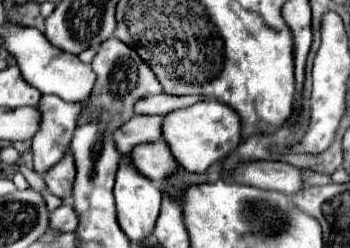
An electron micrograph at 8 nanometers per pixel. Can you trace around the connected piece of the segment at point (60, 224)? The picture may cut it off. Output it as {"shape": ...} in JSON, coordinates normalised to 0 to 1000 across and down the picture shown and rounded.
{"shape":[[[177,823],[154,855],[143,855],[143,927],[211,935],[217,903],[223,903],[223,871],[211,863],[211,839],[200,823]]]}

